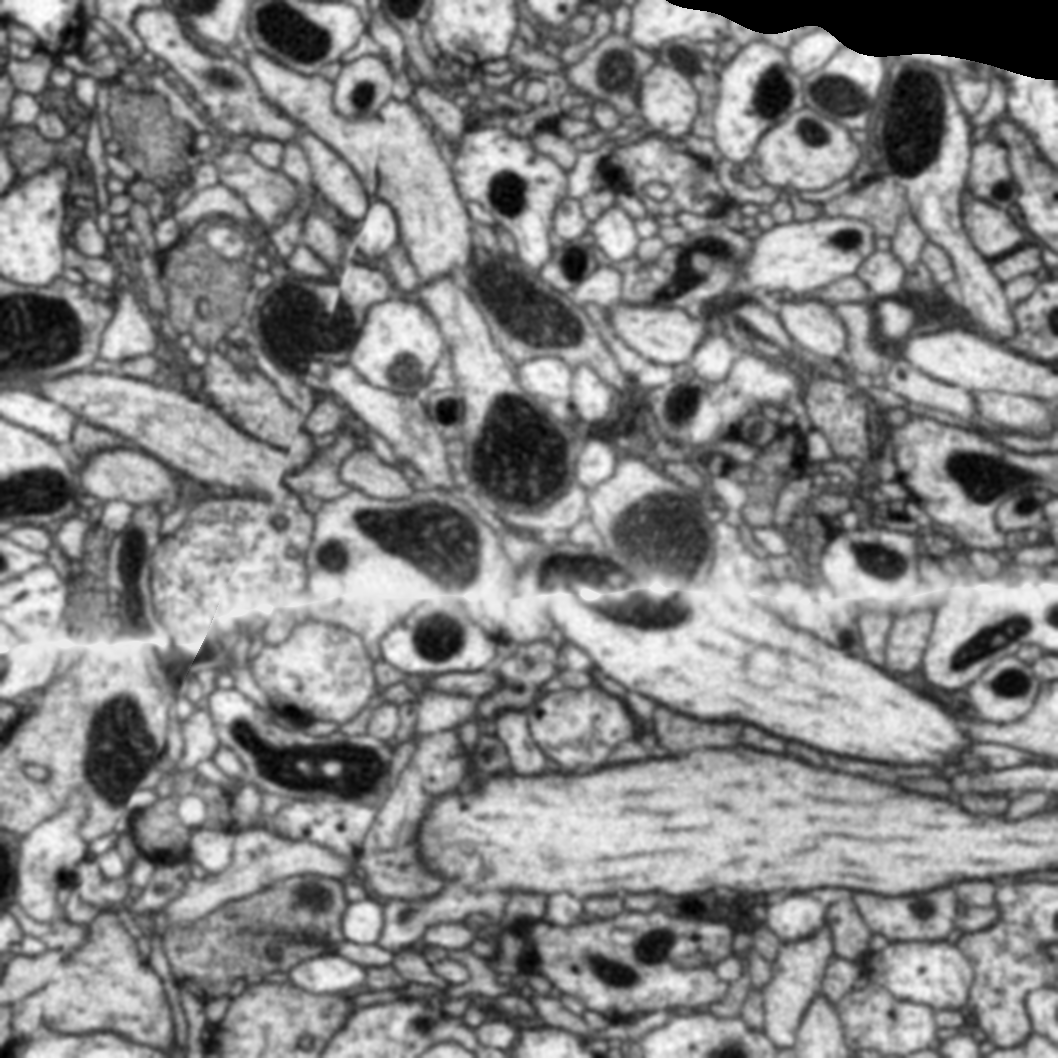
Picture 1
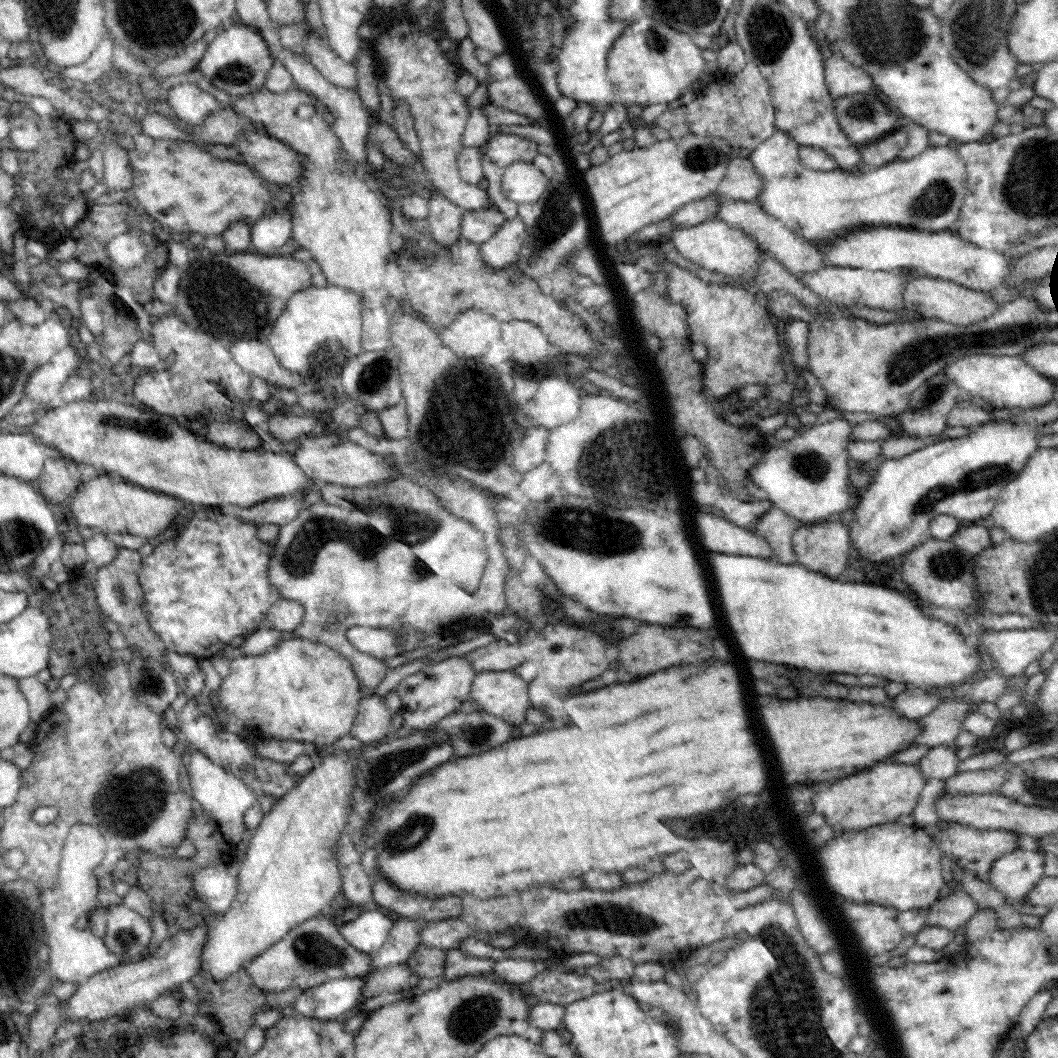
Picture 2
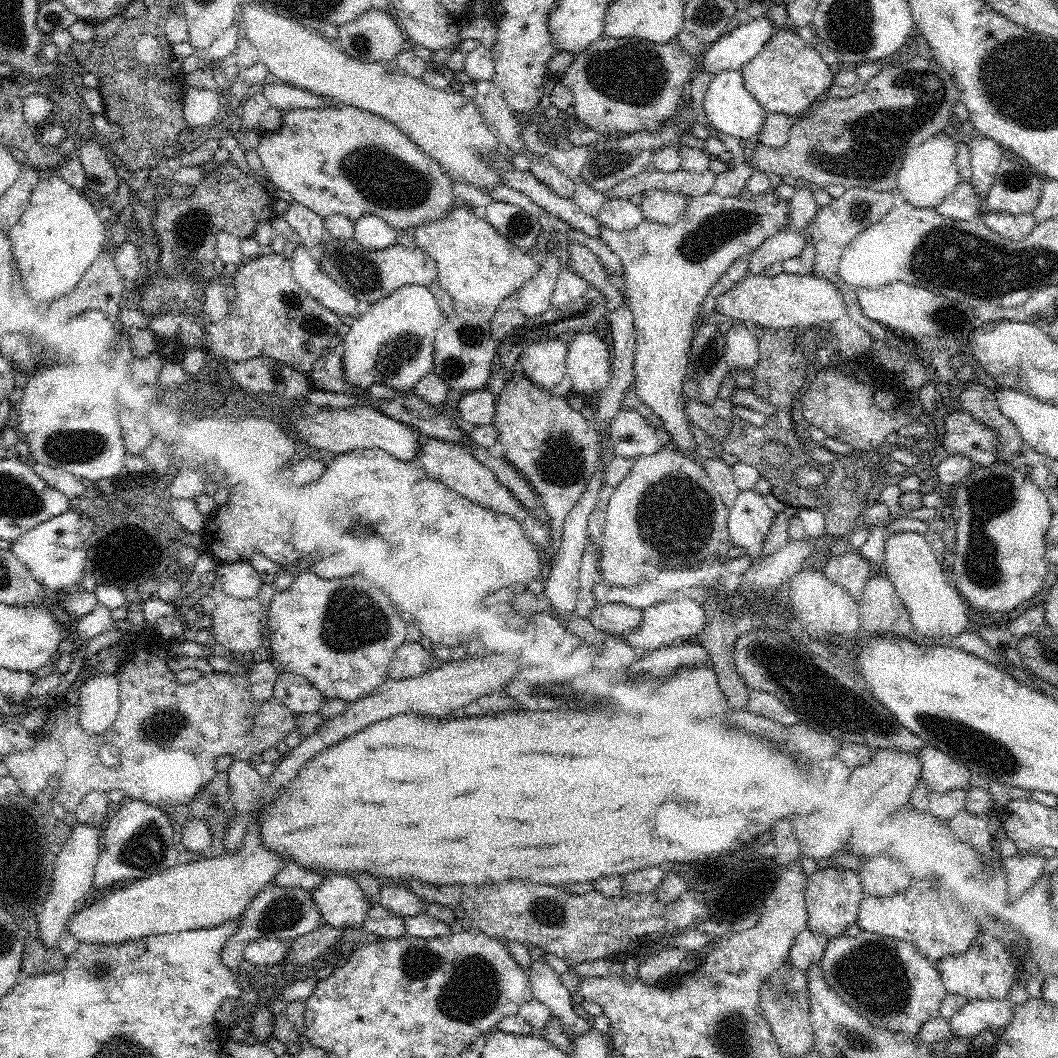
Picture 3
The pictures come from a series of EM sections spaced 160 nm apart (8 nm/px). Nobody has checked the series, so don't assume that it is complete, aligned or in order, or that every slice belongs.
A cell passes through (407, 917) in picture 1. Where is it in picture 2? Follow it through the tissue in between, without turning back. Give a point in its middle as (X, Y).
(403, 941)

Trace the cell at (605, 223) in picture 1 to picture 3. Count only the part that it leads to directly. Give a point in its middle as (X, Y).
(618, 214)

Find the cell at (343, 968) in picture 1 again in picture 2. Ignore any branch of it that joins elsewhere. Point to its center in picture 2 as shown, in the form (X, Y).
(333, 1000)

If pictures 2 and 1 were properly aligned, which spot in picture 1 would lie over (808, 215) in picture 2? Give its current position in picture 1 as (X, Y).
(924, 326)

